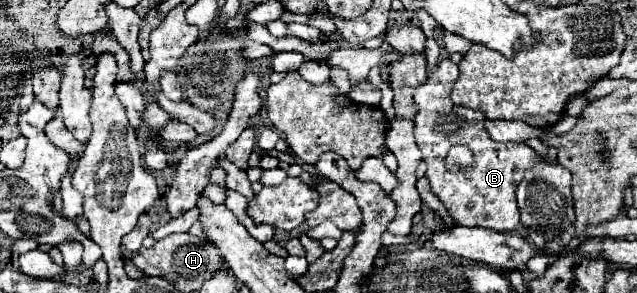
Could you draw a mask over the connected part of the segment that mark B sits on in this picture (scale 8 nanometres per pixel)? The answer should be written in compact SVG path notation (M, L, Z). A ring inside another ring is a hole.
M445 57L437 61L425 83L415 91L415 103L419 107L415 115L415 141L427 163L425 177L457 225L515 231L519 225L519 207L515 201L517 183L523 179L525 169L541 159L525 143L495 143L483 127L483 113L455 105L449 95L457 75L457 65L451 57ZM453 145L467 145L473 153L473 163L467 167L447 167L445 157Z

